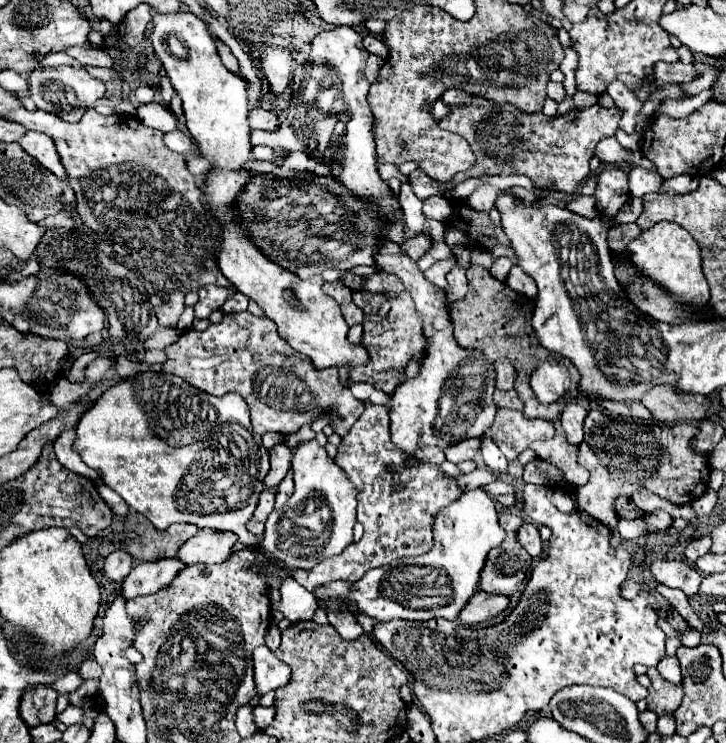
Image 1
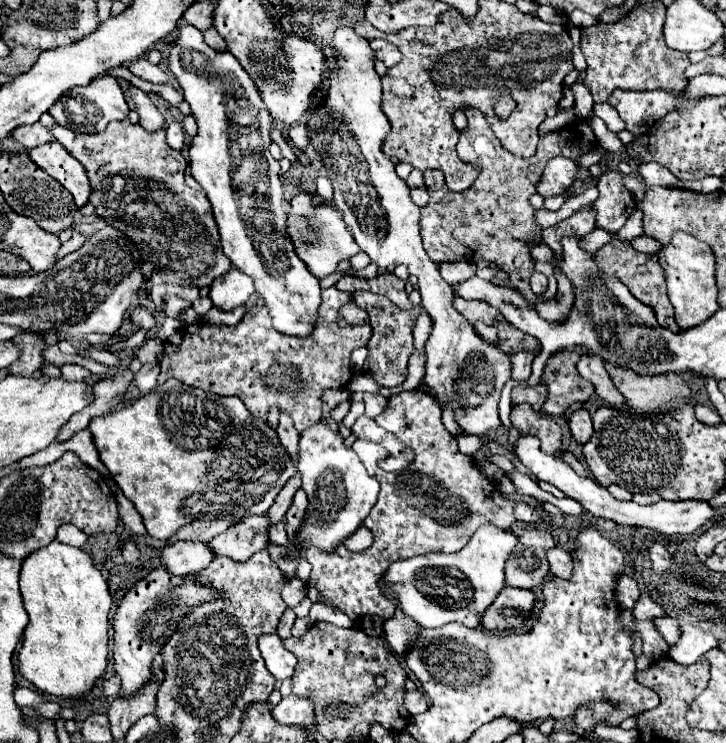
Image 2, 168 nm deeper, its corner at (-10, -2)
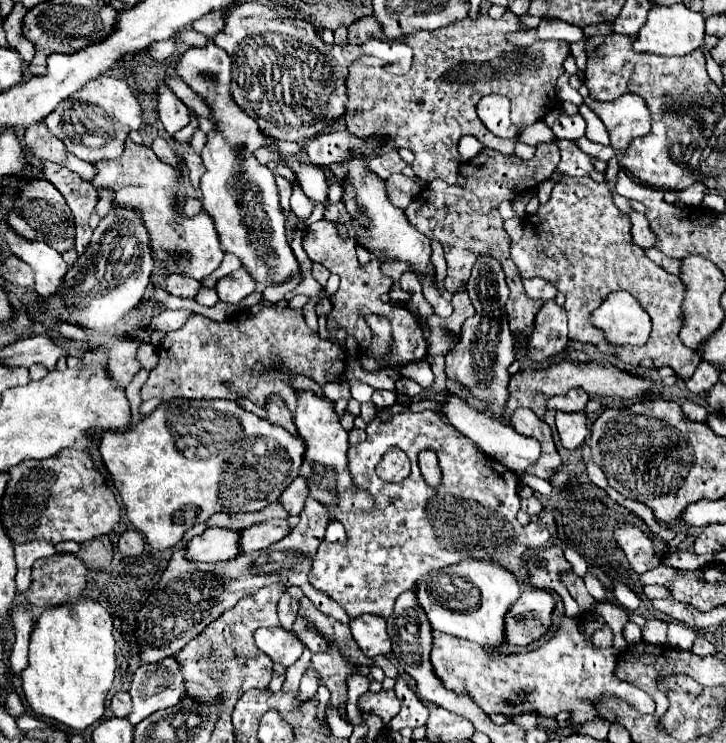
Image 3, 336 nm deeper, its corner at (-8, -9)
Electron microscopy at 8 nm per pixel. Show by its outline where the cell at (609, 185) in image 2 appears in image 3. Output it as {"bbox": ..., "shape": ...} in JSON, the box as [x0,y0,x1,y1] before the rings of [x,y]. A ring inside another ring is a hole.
{"bbox":[510,175,700,379],"shape":[[[588,175],[564,177],[554,185],[548,203],[542,203],[534,215],[522,219],[524,235],[510,245],[510,255],[524,279],[542,277],[566,295],[564,309],[568,313],[568,337],[572,341],[592,343],[598,351],[632,365],[650,369],[672,367],[678,377],[690,379],[700,363],[700,355],[684,347],[678,337],[682,329],[682,299],[686,297],[684,283],[646,257],[644,249],[632,241],[630,227],[628,213],[614,205],[608,185],[596,183]],[[620,289],[634,295],[652,319],[650,339],[642,347],[606,343],[602,331],[590,323],[590,313],[600,307],[608,293]]]}

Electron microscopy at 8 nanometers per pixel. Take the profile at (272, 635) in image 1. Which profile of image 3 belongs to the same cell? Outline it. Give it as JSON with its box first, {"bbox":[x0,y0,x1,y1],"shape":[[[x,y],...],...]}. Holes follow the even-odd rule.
{"bbox":[278,591,298,629],"shape":[[[286,591],[282,595],[282,599],[278,601],[278,617],[280,617],[280,625],[290,629],[294,619],[296,619],[296,611],[298,611],[298,601],[294,601]]]}

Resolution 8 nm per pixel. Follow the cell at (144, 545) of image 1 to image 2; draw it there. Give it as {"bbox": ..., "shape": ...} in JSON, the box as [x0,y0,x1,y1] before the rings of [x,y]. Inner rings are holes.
{"bbox":[168,518,234,544],"shape":[[[222,518],[222,520],[194,520],[192,524],[182,526],[182,528],[168,540],[168,544],[176,544],[176,542],[180,542],[180,540],[208,542],[208,540],[212,540],[216,534],[224,532],[230,524],[234,524],[234,520],[230,520],[230,518]]]}

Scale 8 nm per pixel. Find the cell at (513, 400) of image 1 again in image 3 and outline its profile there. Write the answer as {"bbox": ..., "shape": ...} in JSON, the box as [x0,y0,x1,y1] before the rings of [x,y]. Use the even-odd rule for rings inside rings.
{"bbox":[508,361,652,417],"shape":[[[560,361],[556,365],[550,365],[546,369],[520,369],[510,377],[510,399],[508,399],[508,413],[516,411],[518,407],[532,409],[538,417],[544,417],[546,413],[546,401],[554,395],[564,395],[566,391],[580,387],[590,395],[602,395],[602,397],[618,397],[618,399],[636,399],[642,401],[644,393],[652,387],[650,381],[638,379],[626,371],[616,369],[614,365],[606,361],[588,361],[588,363],[574,363],[574,361]]]}

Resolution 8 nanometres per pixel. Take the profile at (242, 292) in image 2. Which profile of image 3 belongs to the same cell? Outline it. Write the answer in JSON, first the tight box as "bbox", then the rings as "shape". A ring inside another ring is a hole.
{"bbox":[216,267,256,303],"shape":[[[240,267],[238,271],[222,277],[216,283],[218,297],[220,297],[220,301],[226,301],[226,303],[240,303],[254,289],[256,289],[256,283],[254,283],[254,279],[250,279],[246,267]]]}

